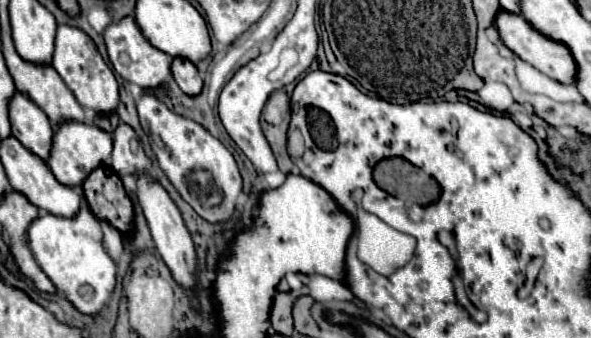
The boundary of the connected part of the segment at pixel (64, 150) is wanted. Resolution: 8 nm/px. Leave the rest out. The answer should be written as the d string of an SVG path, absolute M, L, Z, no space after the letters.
M62 123L54 133L54 147L48 159L50 171L66 187L80 187L84 179L112 155L112 135L86 123Z

